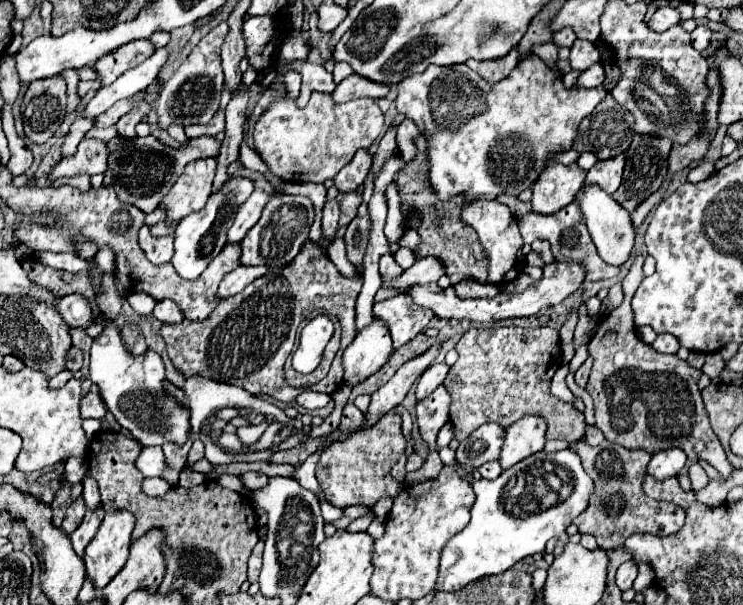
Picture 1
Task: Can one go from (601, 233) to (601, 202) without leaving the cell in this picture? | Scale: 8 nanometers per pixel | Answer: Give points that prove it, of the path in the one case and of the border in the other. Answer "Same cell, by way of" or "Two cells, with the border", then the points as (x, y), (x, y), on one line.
Same cell, by way of (602, 218)

